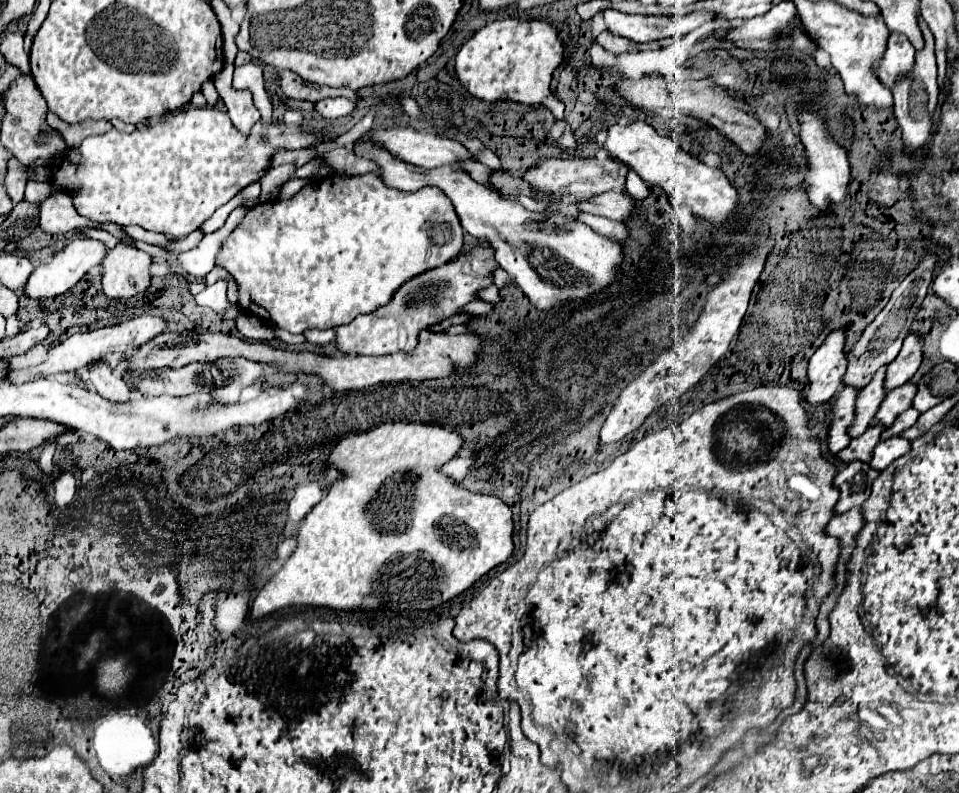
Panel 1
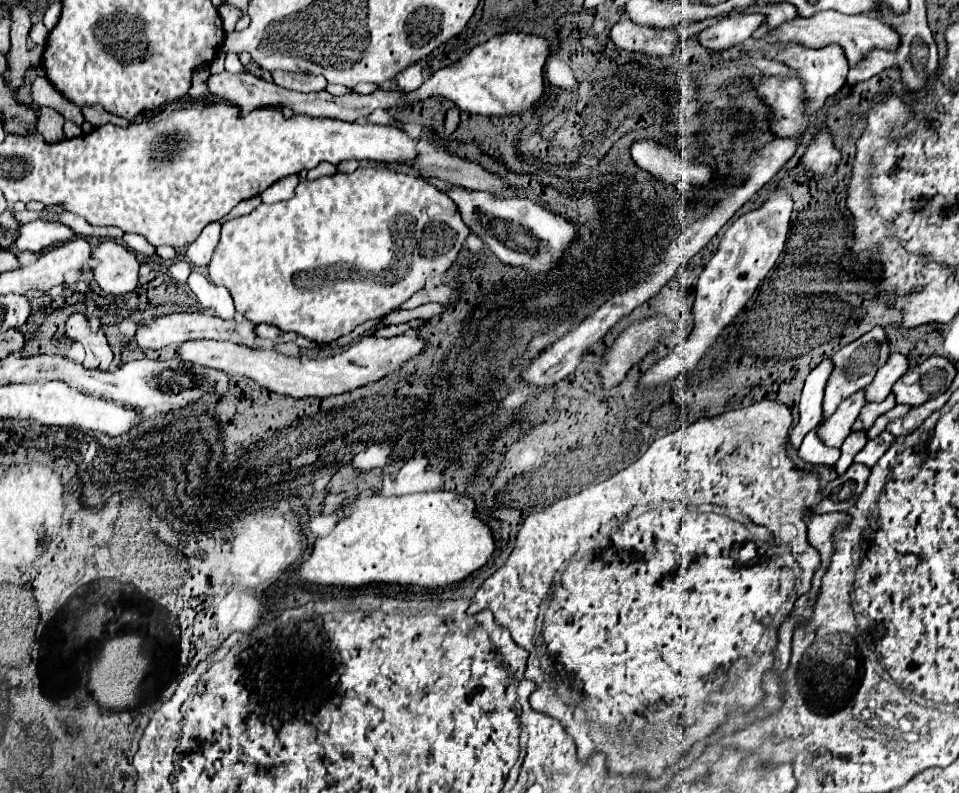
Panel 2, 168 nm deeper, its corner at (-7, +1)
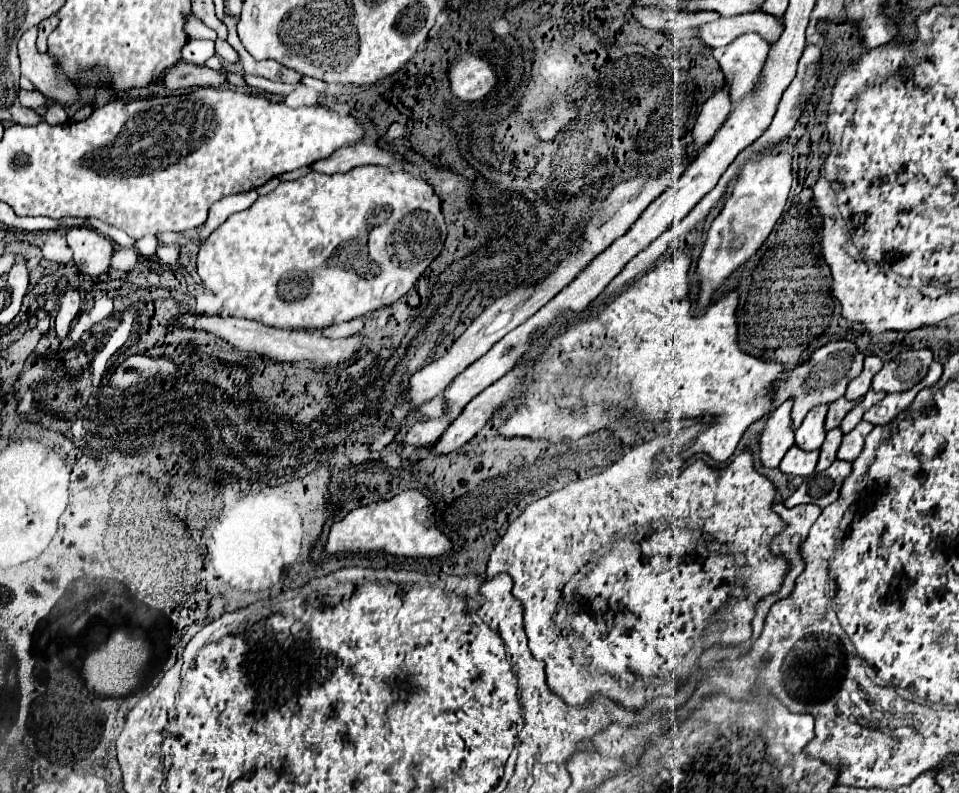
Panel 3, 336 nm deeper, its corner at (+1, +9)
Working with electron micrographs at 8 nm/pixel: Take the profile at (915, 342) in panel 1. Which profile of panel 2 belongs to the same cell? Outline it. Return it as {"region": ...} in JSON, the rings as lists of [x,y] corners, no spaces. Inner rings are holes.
{"region":[[[898,352],[890,354],[890,356],[888,356],[888,362],[876,372],[874,380],[866,386],[866,390],[864,390],[866,402],[882,402],[882,400],[890,394],[894,382],[896,382],[906,370],[908,370],[908,360],[906,360],[902,354],[898,354]]]}

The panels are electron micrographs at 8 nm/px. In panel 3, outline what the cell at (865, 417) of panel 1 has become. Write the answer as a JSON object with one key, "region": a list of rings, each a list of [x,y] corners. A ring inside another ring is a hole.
{"region":[[[828,404],[816,406],[812,412],[806,414],[800,428],[796,428],[796,446],[802,450],[818,450],[824,442],[824,420],[828,414]]]}

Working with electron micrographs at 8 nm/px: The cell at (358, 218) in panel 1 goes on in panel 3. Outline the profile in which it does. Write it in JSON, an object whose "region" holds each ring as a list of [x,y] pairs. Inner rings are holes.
{"region":[[[356,166],[346,174],[332,174],[332,176],[310,172],[298,180],[280,182],[276,190],[268,192],[266,196],[260,196],[248,210],[232,214],[232,218],[228,218],[224,226],[218,226],[198,252],[198,276],[202,278],[206,288],[210,288],[216,296],[222,298],[224,312],[228,312],[230,316],[256,320],[274,328],[320,330],[320,328],[348,322],[362,314],[374,312],[382,306],[390,306],[392,302],[402,298],[420,278],[420,274],[432,264],[432,260],[438,258],[438,254],[444,248],[444,240],[446,240],[446,224],[442,216],[440,198],[434,194],[428,182],[414,178],[410,172],[404,172],[404,170],[394,172],[386,166]]]}

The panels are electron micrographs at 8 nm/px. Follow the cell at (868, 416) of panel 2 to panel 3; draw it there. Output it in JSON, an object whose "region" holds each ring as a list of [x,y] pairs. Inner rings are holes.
{"region":[[[838,398],[836,402],[832,402],[832,404],[830,404],[830,410],[828,410],[828,416],[826,416],[826,430],[838,428],[840,422],[844,420],[844,416],[846,416],[856,404],[860,404],[860,400],[850,402],[850,400],[846,400],[846,398]]]}

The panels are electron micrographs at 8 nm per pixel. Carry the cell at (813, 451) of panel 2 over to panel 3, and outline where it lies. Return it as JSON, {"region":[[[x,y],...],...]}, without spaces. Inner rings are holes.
{"region":[[[792,446],[786,456],[780,462],[780,470],[792,476],[810,476],[816,468],[816,458],[820,456],[820,450],[800,450],[798,446]]]}

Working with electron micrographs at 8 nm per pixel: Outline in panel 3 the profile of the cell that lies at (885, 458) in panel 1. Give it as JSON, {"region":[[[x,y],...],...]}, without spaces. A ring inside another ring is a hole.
{"region":[[[862,420],[850,434],[846,434],[842,440],[842,446],[838,448],[838,458],[848,460],[848,462],[856,460],[856,454],[860,454],[860,450],[864,450],[864,440],[872,432],[872,428],[874,426],[870,422]]]}

